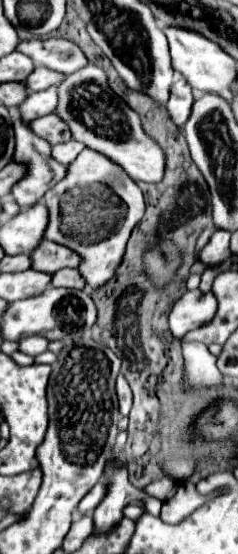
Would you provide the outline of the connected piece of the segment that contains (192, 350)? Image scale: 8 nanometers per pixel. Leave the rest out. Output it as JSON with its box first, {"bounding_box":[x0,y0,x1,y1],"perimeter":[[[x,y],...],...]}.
{"bounding_box":[182,340,222,386],"perimeter":[[[182,340],[182,352],[186,360],[186,384],[198,386],[216,386],[222,384],[222,374],[216,370],[216,356],[208,352],[208,346],[202,342],[184,342]]]}

